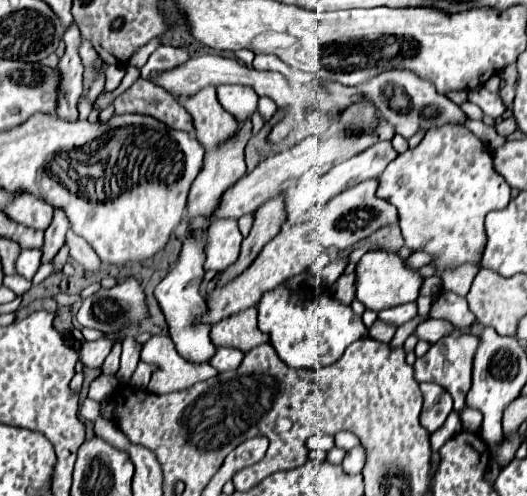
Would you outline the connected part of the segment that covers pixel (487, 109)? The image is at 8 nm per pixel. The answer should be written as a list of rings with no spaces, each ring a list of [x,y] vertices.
[[[477,87],[475,91],[469,91],[469,101],[479,105],[485,115],[489,117],[501,117],[505,113],[505,105],[499,97],[499,93],[491,93],[485,87]]]

